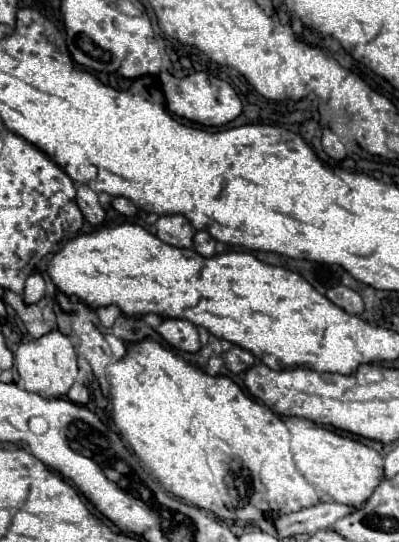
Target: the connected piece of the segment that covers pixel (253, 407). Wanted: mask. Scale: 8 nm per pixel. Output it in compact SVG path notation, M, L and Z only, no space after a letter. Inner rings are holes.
M143 340L135 346L131 346L131 350L127 352L127 356L121 362L107 366L107 378L111 384L111 400L113 400L111 417L116 431L125 444L134 451L143 467L151 472L153 477L154 475L157 476L159 482L177 498L181 498L181 500L185 500L197 508L209 510L221 520L245 520L245 522L255 520L257 510L261 510L265 516L279 516L279 514L287 514L287 512L295 512L295 510L319 504L319 496L317 496L315 488L303 478L303 474L299 474L299 470L295 470L295 462L291 458L291 434L289 434L285 422L277 414L269 412L267 406L261 406L261 404L257 404L257 400L243 394L243 390L231 378L227 378L227 376L213 376L211 378L205 372L199 372L193 366L185 364L183 358L179 358L171 350L163 348L155 340ZM229 476L233 478L233 486L227 486L227 482L225 482Z

